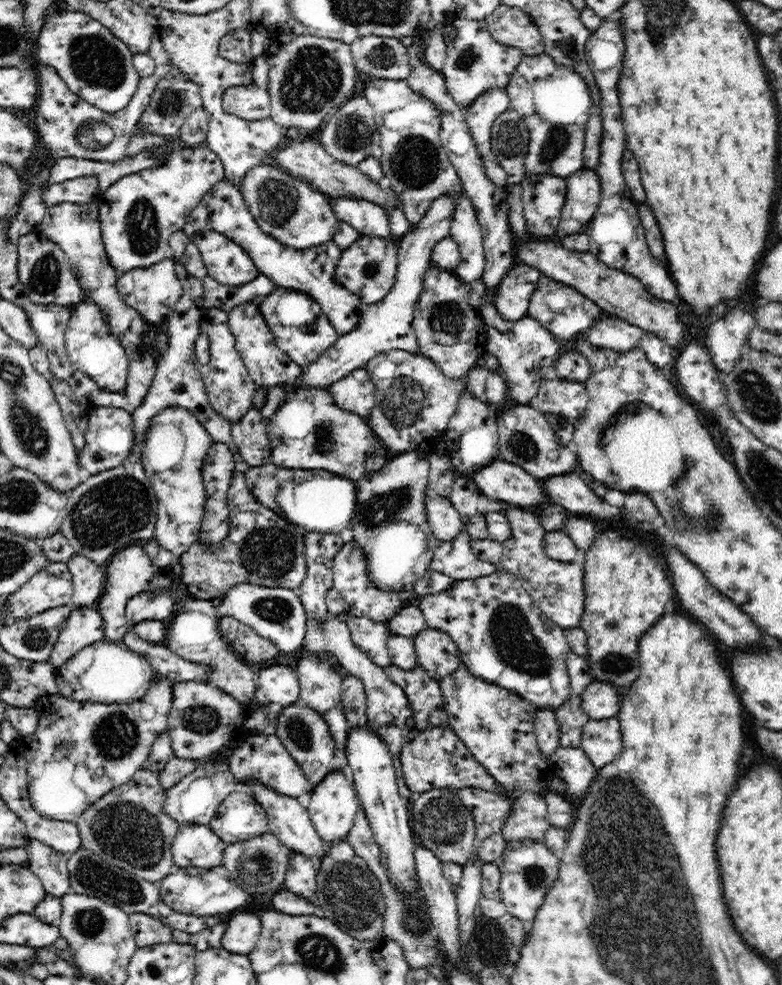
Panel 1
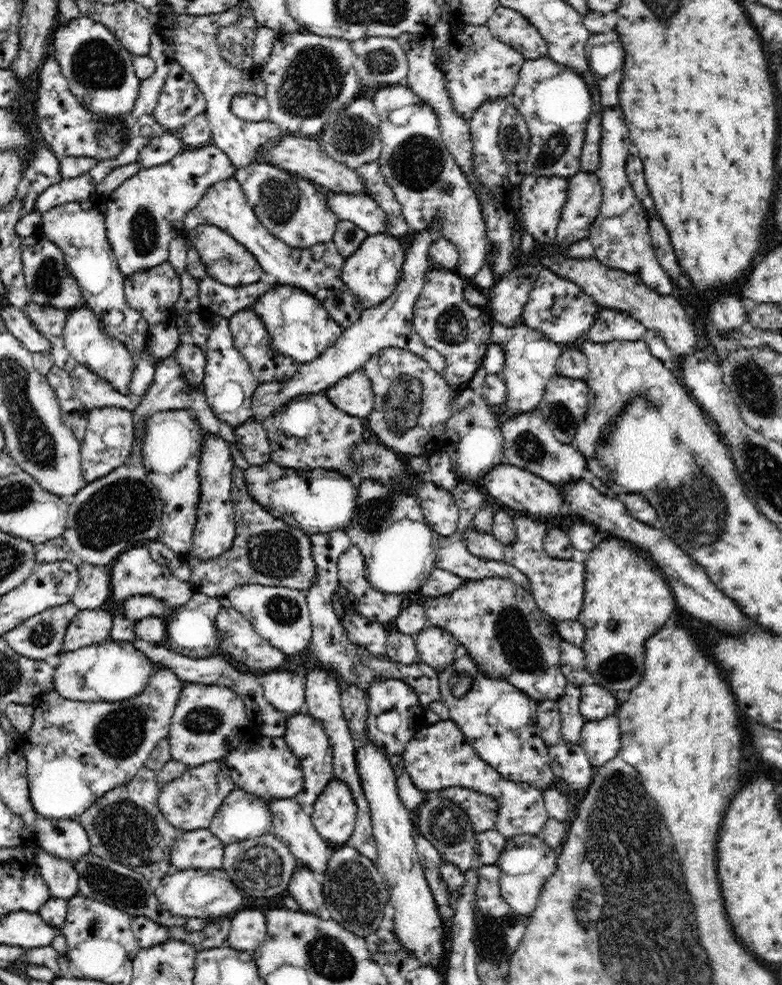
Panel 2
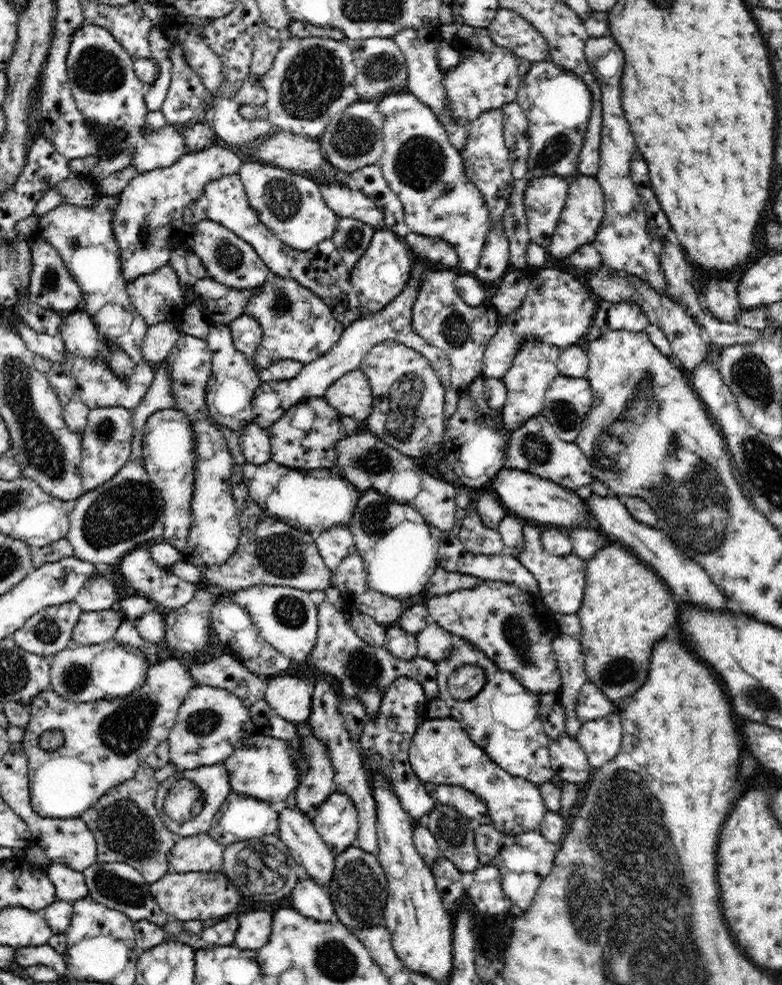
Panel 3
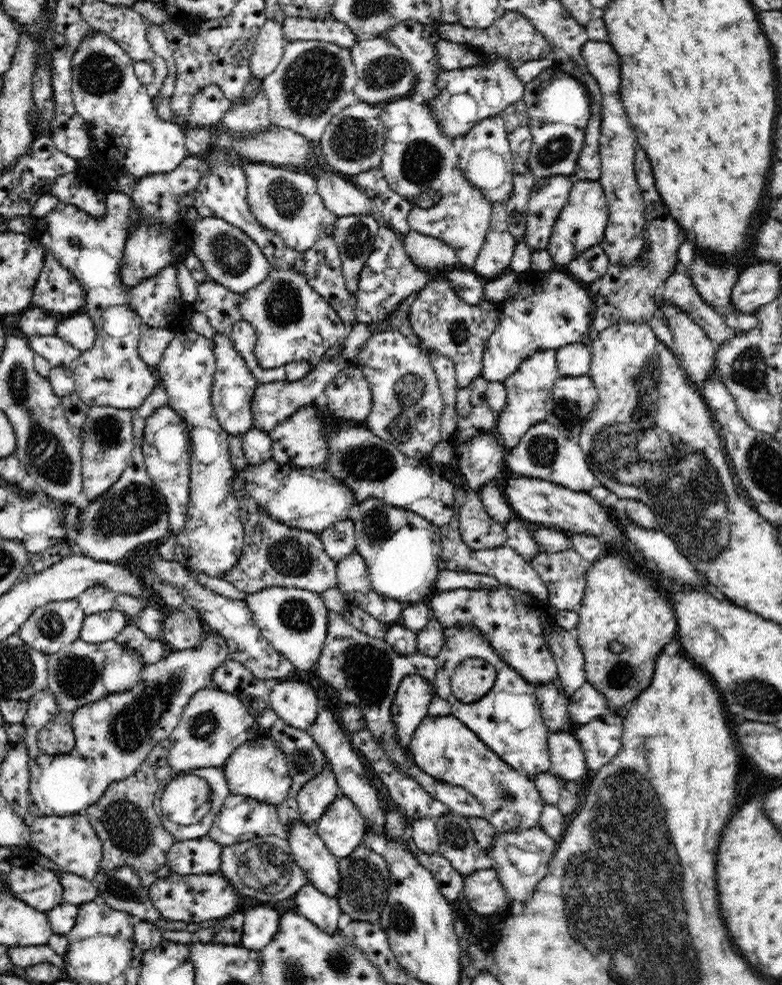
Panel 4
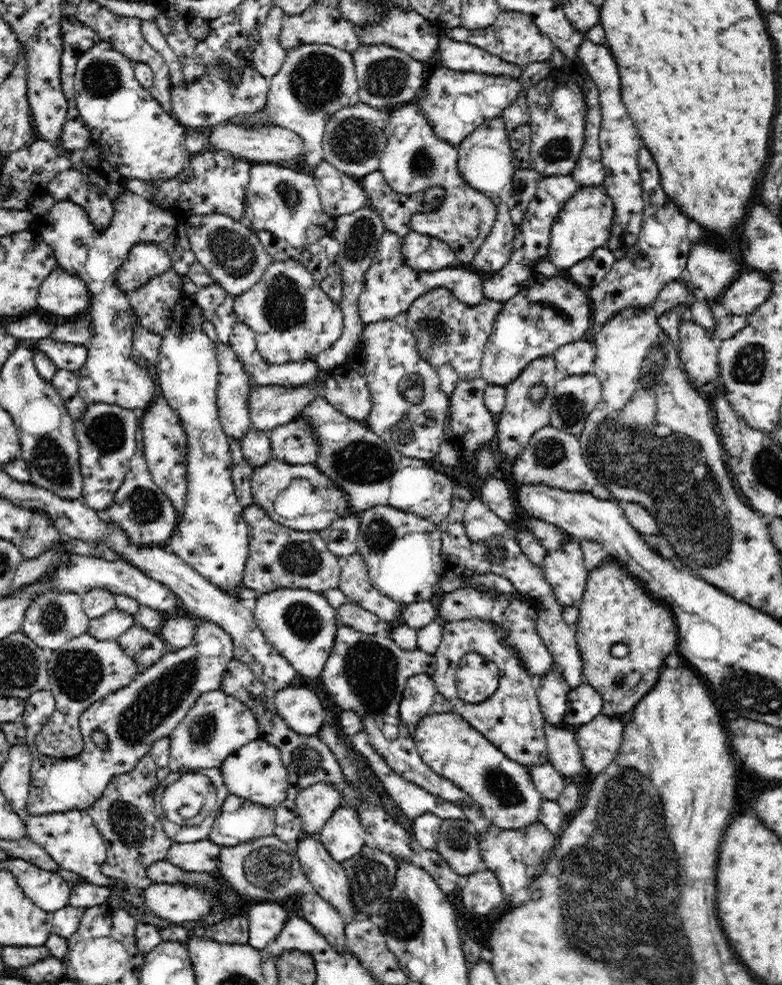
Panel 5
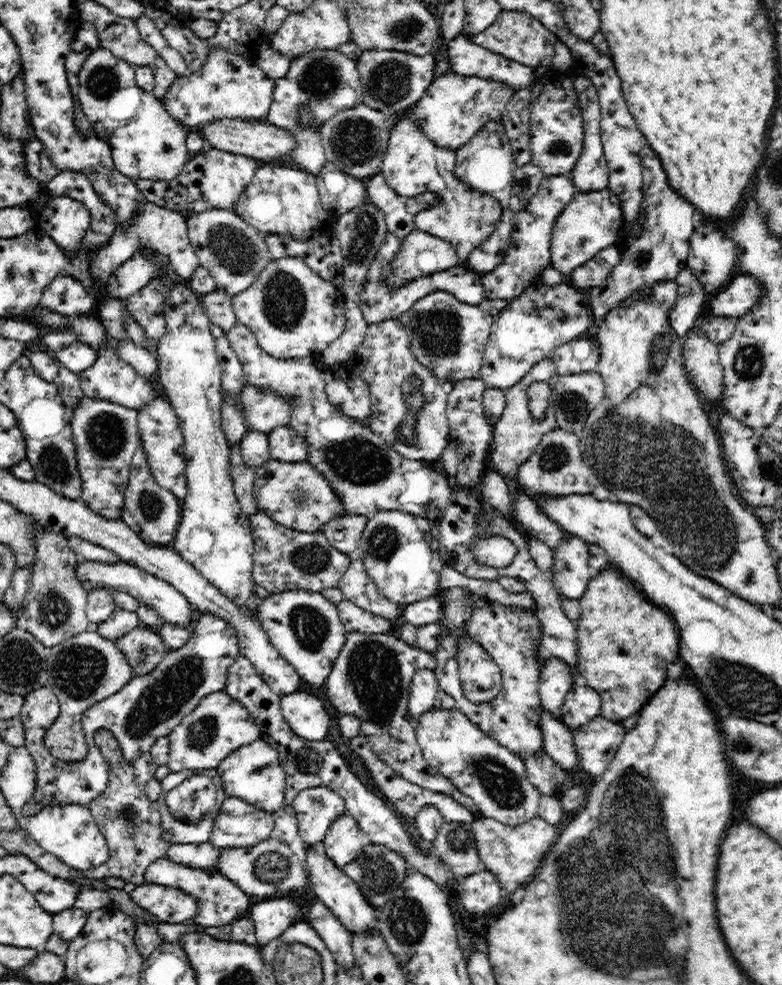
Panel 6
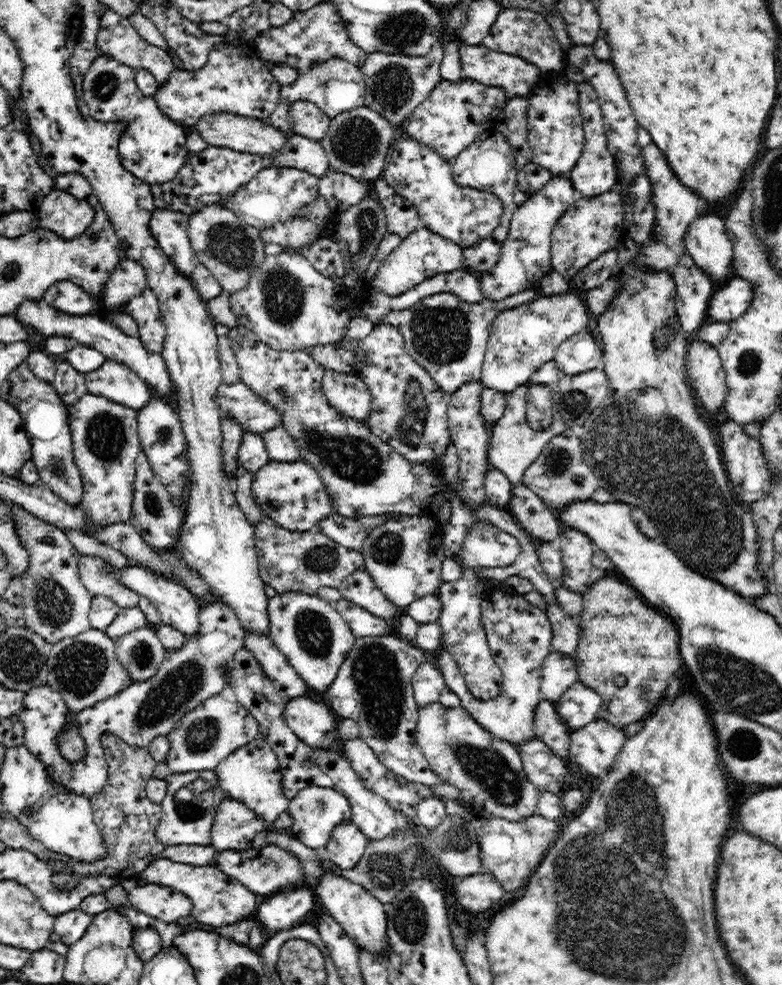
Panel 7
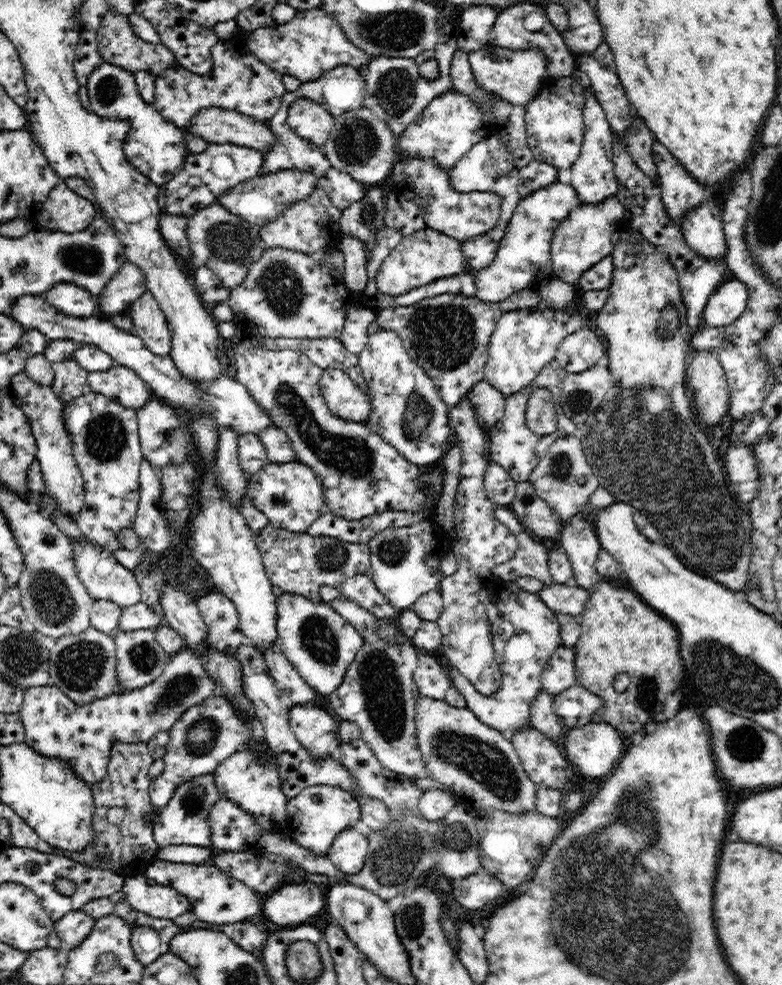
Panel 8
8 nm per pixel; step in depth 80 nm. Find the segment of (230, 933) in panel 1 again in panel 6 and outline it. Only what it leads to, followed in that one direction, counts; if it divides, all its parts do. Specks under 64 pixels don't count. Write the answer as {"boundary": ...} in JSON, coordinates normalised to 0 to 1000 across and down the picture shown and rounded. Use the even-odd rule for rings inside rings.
{"boundary":[[[371,909],[330,916],[320,921],[317,930],[322,932],[327,956],[331,961],[355,952],[381,932],[384,919]]]}

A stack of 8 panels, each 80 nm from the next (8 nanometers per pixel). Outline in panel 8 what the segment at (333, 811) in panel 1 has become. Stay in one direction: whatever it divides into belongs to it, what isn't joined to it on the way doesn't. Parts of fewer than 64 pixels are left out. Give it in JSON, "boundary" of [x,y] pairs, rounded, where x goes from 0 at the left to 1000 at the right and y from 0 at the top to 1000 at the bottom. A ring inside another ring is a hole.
{"boundary":[[[453,840],[436,843],[425,854],[418,871],[442,888],[455,887],[471,868],[471,850]]]}

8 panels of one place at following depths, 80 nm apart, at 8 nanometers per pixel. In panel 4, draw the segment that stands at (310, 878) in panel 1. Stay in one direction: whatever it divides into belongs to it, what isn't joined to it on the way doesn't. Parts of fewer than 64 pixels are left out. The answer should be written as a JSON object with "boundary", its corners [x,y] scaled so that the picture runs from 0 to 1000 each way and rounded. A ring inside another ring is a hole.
{"boundary":[[[394,895],[384,901],[376,909],[379,924],[389,932],[419,948],[435,947],[432,935],[437,929],[435,919],[427,911],[422,911]]]}

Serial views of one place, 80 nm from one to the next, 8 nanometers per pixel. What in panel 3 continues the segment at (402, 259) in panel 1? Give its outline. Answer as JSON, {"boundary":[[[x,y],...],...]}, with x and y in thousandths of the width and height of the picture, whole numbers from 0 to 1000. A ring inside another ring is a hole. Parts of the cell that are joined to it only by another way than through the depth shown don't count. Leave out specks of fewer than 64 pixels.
{"boundary":[[[529,260],[523,285],[519,287],[518,292],[513,294],[513,297],[508,298],[491,314],[465,320],[460,324],[454,325],[448,331],[441,332],[426,353],[409,363],[391,369],[381,382],[376,382],[371,386],[334,389],[325,399],[322,409],[324,428],[343,437],[371,412],[380,411],[396,403],[413,403],[419,393],[425,392],[427,388],[449,377],[460,375],[460,368],[471,359],[473,353],[481,351],[483,347],[491,347],[491,345],[513,347],[547,364],[555,379],[561,383],[565,391],[568,391],[569,398],[574,400],[569,403],[568,414],[568,423],[570,423],[570,428],[573,428],[574,422],[583,416],[586,406],[584,399],[581,399],[575,390],[575,380],[578,380],[577,368],[568,357],[556,351],[549,350],[542,343],[532,339],[526,330],[527,311],[529,311],[529,306],[535,301],[536,289],[543,277],[545,270],[542,270],[542,265]]]}

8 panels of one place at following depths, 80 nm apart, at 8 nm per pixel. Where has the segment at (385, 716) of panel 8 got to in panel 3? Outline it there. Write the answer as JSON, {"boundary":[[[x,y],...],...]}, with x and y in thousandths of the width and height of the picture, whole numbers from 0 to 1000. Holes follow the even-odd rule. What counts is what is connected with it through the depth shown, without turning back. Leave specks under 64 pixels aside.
{"boundary":[[[405,601],[405,605],[413,608],[407,612],[407,648],[399,660],[398,670],[409,682],[432,692],[439,707],[455,708],[463,712],[473,731],[483,727],[488,715],[487,707],[508,688],[522,687],[533,690],[547,711],[560,708],[558,672],[535,666],[527,670],[514,670],[504,667],[492,656],[476,656],[465,652],[453,643],[437,621],[432,621],[421,612],[414,601]],[[551,794],[541,796],[547,806],[560,815],[581,819],[591,828],[597,828],[611,837],[627,837],[624,817],[611,807],[588,798],[558,797]]]}

